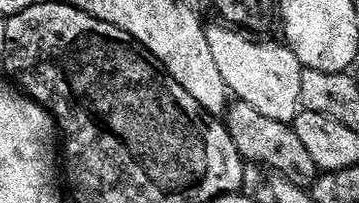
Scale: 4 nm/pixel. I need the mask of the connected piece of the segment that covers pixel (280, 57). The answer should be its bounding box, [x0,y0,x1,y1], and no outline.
[212,27,303,123]

